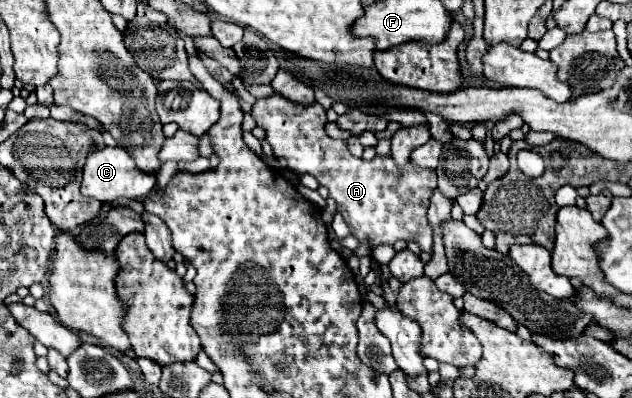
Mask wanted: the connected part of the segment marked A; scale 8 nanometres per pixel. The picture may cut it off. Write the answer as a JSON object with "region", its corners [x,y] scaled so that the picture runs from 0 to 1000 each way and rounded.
{"region":[[[432,236],[422,246],[410,246],[400,261],[397,286],[407,317],[422,332],[422,352],[432,372],[435,397],[451,397],[457,427],[464,427],[467,437],[495,437],[502,457],[521,477],[521,492],[527,492],[527,503],[533,508],[533,528],[552,563],[555,583],[568,598],[568,608],[584,598],[584,623],[590,623],[597,613],[653,603],[672,633],[682,633],[685,623],[685,648],[679,663],[672,663],[676,698],[688,704],[707,683],[707,648],[698,608],[695,558],[714,548],[714,508],[710,497],[704,497],[704,487],[698,487],[695,472],[685,477],[691,467],[688,427],[666,427],[653,412],[647,417],[647,427],[638,427],[622,407],[619,392],[593,392],[590,402],[559,392],[546,352],[527,352],[517,342],[514,271],[505,256],[476,266],[457,256],[454,246],[445,246],[445,236]]]}

